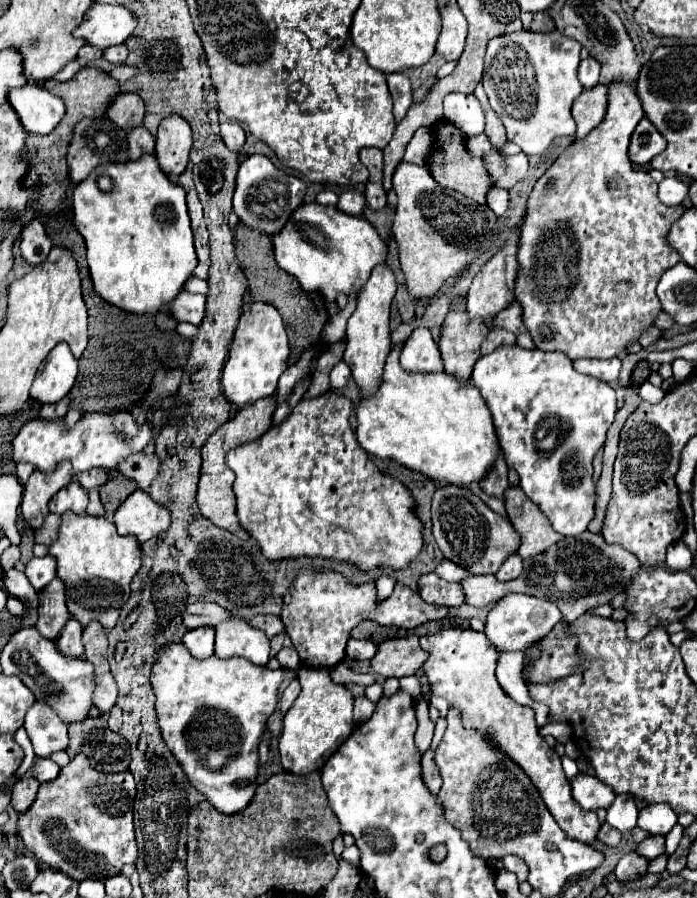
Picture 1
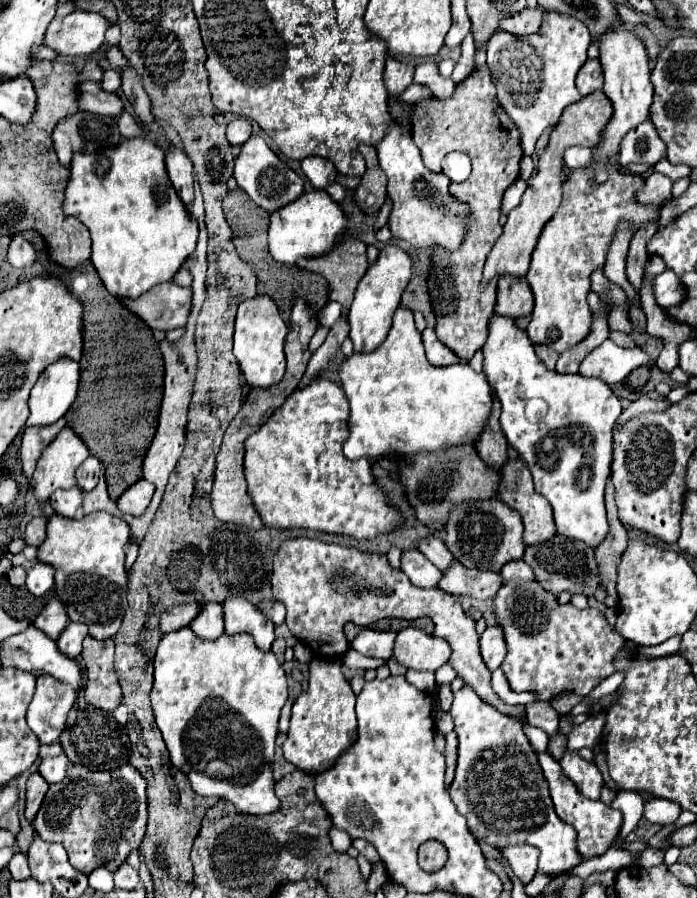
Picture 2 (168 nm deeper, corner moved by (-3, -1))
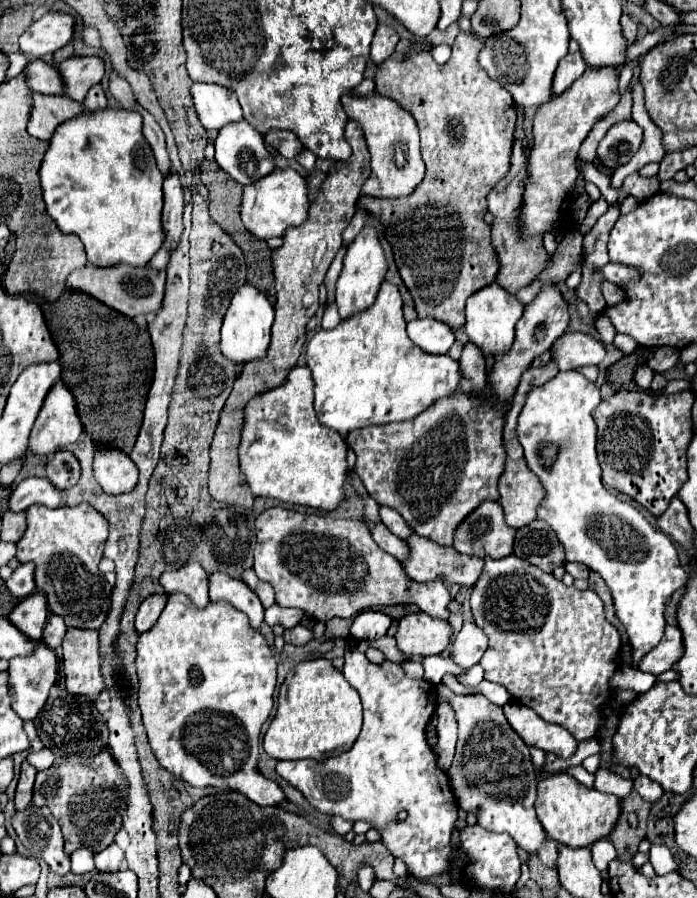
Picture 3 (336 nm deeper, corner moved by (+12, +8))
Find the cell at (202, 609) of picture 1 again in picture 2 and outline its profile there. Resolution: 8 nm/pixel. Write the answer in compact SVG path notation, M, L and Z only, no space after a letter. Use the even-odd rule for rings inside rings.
M182 604L176 608L170 608L164 618L162 618L162 630L172 632L172 630L180 630L190 626L190 622L200 614L200 604Z

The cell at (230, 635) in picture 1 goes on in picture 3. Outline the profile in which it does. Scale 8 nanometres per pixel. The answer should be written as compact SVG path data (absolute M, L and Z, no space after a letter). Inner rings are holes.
M211 573L209 575L209 597L211 601L229 601L235 609L239 609L241 613L245 613L253 625L253 629L257 629L263 621L263 607L259 597L241 581L235 579L227 573Z

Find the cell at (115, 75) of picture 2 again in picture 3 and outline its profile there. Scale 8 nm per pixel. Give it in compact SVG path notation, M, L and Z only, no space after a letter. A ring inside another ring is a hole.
M69 57L59 63L63 95L81 103L87 91L103 77L103 61L99 57Z

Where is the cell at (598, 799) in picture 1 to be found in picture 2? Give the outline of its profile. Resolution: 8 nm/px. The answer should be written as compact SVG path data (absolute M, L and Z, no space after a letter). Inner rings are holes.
M566 752L560 764L562 764L564 774L576 784L576 788L582 792L582 796L586 796L590 800L600 800L600 790L604 786L604 780L592 762L582 760L578 754Z

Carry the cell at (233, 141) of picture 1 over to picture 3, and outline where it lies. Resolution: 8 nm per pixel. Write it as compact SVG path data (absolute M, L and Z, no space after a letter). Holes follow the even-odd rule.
M195 81L191 85L191 97L201 125L209 131L219 131L223 125L243 117L237 95L227 87Z

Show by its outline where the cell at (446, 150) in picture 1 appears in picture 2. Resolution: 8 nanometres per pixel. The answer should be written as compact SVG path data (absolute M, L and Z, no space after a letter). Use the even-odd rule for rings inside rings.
M488 68L474 70L456 86L452 98L428 98L416 104L412 114L412 138L420 148L422 160L428 170L440 172L440 162L444 160L444 156L456 150L468 154L472 160L472 174L464 182L452 182L450 190L454 198L470 204L474 224L468 228L468 234L456 254L434 250L428 280L428 290L438 322L436 336L462 362L470 362L474 352L482 348L488 338L488 320L492 318L496 304L496 282L492 282L488 290L480 290L480 278L486 256L502 234L502 226L498 222L502 194L516 180L518 162L522 158L520 134L516 134L512 120L500 110L494 94L496 88L490 80Z

